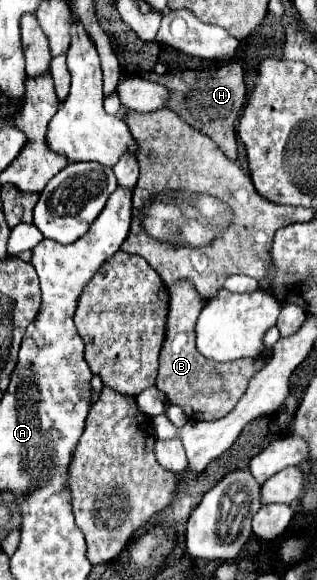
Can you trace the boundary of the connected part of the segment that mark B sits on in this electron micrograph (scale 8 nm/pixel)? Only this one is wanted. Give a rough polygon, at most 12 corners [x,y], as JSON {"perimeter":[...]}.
{"perimeter":[[169,286],[157,388],[191,422],[229,414],[261,360],[195,348],[205,298]]}

